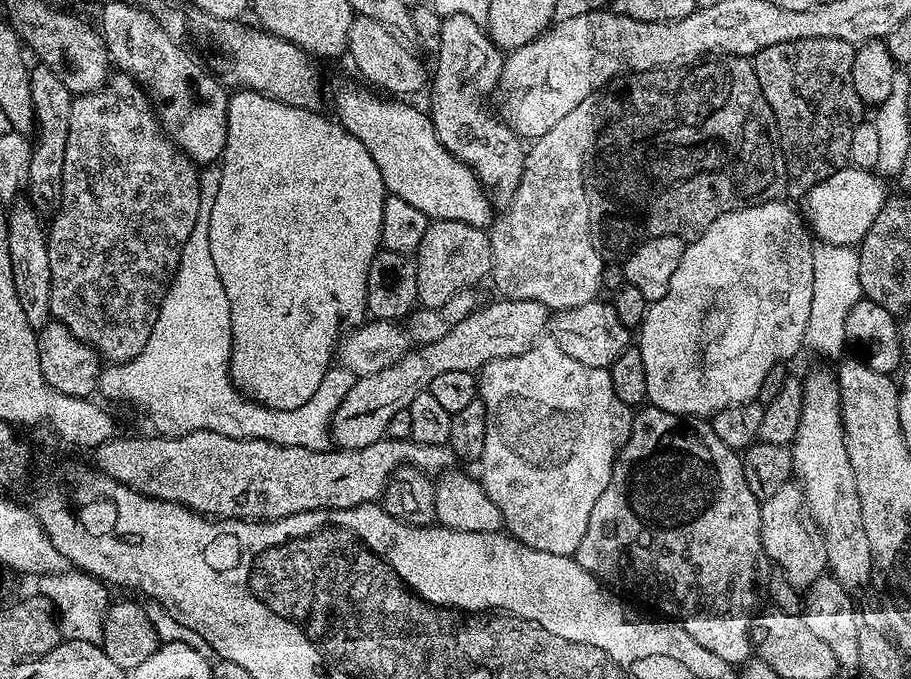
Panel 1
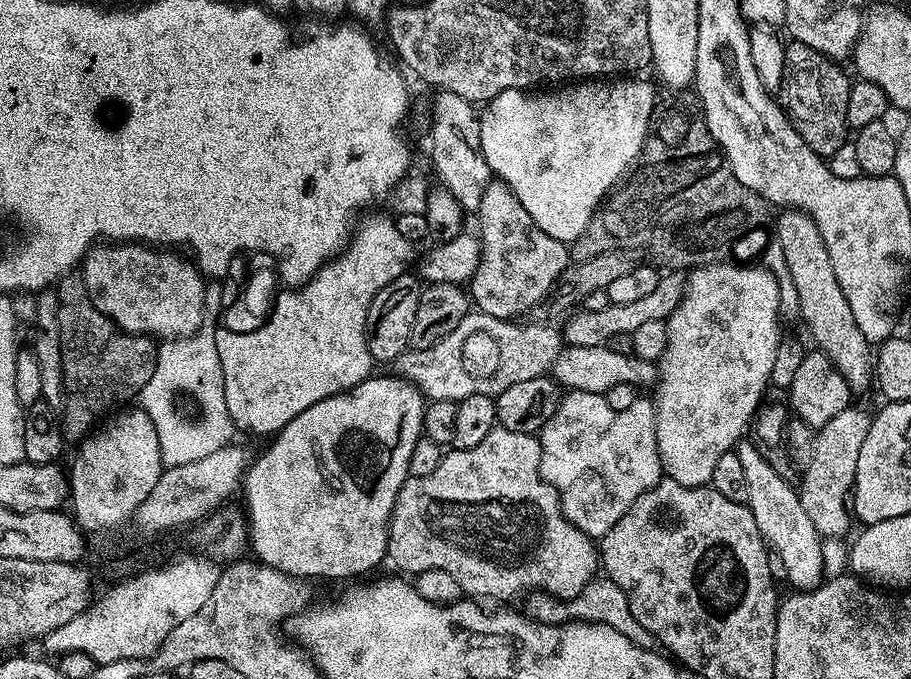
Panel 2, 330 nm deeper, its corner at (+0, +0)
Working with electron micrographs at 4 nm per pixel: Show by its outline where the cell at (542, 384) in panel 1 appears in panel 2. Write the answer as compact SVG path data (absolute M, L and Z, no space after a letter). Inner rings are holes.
M565 391L560 397L560 404L554 410L554 414L545 422L543 428L538 433L540 441L540 476L550 486L554 486L554 490L560 496L560 505L564 511L564 516L578 528L593 538L605 536L614 526L614 522L618 522L618 518L622 518L622 514L626 514L626 510L630 510L630 506L642 494L646 494L660 479L662 478L662 469L660 466L660 455L658 454L658 446L656 445L656 409L651 399L644 400L638 398L634 402L634 406L629 406L626 410L613 410L610 402L606 402L606 398L599 392L569 392Z

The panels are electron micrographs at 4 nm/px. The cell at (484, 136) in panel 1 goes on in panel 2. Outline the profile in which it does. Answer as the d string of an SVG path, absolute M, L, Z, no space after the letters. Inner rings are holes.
M489 182L474 219L480 223L480 265L470 281L470 300L479 311L494 318L516 320L535 304L543 302L548 291L561 283L570 267L570 248L550 238L538 226L522 204L502 182Z

